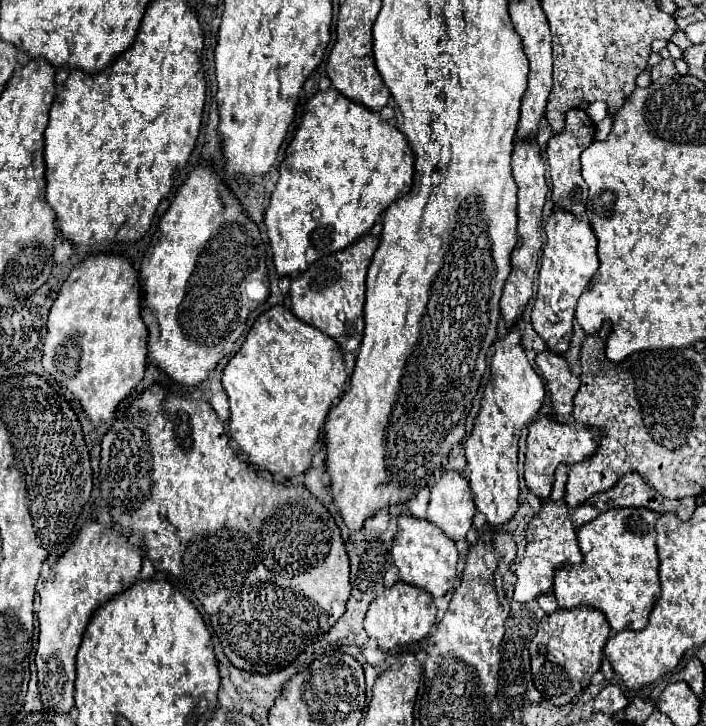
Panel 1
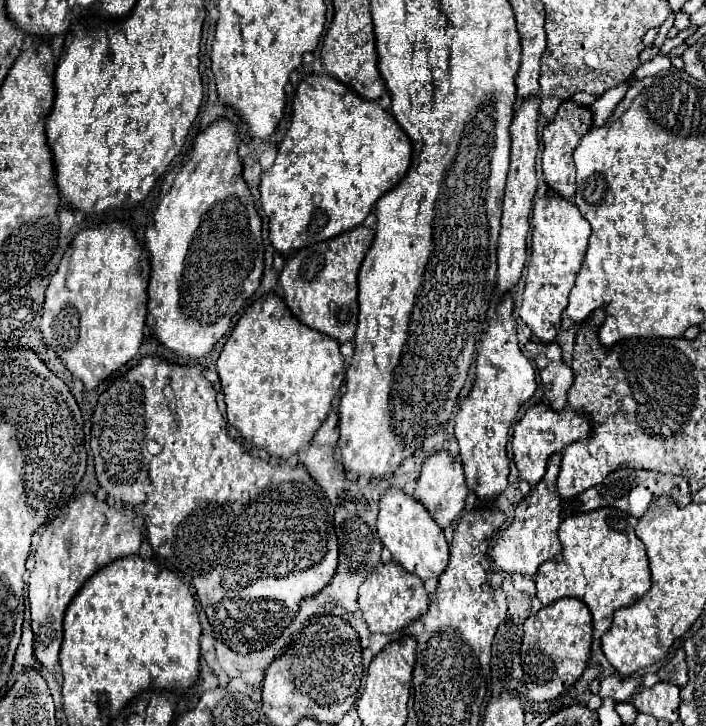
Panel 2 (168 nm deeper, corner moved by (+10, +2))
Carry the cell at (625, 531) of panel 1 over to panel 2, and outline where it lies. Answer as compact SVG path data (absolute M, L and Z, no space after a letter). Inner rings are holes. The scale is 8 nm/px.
M598 508L590 512L578 513L563 519L558 528L558 538L564 548L562 562L544 562L536 574L536 594L544 606L560 600L560 598L578 598L588 604L594 618L594 644L598 648L600 636L610 628L614 612L638 602L646 590L652 586L646 548L642 540L634 534L636 518L618 510L618 508Z

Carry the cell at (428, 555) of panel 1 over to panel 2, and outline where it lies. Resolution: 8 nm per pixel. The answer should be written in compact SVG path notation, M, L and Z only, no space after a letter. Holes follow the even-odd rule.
M388 488L380 498L378 536L382 544L392 552L392 560L398 562L404 570L420 576L424 582L428 578L438 578L448 566L450 552L442 528L428 516L428 510L424 506L420 506L412 496L404 494L398 488Z

